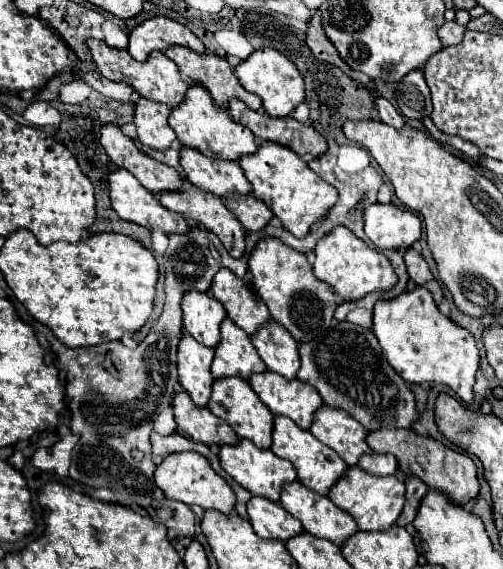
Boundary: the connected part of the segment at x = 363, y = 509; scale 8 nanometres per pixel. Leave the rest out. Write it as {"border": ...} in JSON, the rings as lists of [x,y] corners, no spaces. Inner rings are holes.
{"border":[[[348,467],[346,475],[332,487],[330,501],[342,511],[350,513],[358,523],[360,531],[386,531],[390,529],[398,515],[404,509],[404,481],[398,477],[390,479],[374,479],[374,475],[366,475],[366,471],[358,471],[358,467]]]}

